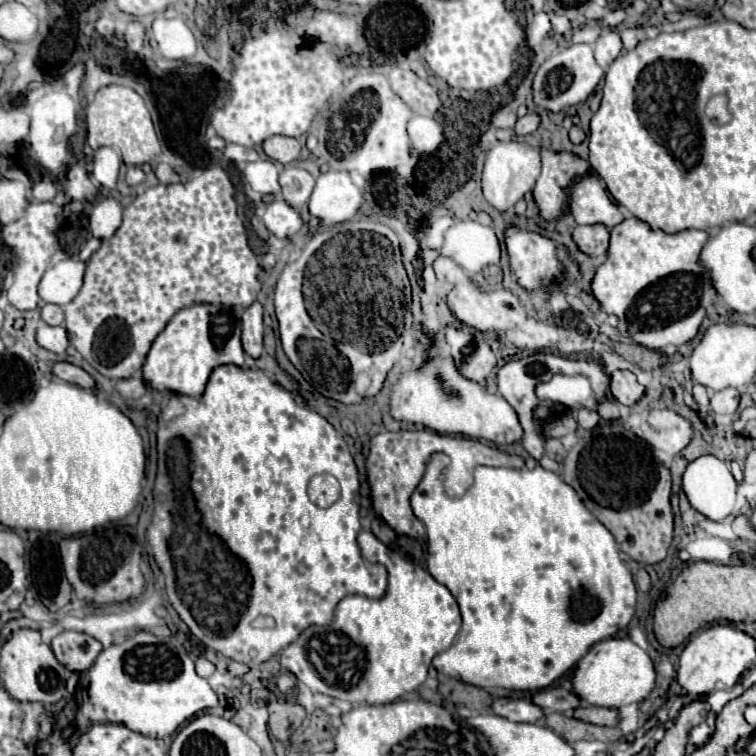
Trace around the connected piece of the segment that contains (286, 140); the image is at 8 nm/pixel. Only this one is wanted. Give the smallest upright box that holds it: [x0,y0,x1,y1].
[263,135,301,165]

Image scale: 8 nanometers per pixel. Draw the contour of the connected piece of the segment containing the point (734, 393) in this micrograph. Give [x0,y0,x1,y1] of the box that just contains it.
[711,387,741,415]

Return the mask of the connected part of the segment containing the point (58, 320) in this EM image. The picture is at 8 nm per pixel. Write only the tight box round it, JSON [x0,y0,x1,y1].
[41,303,63,325]

